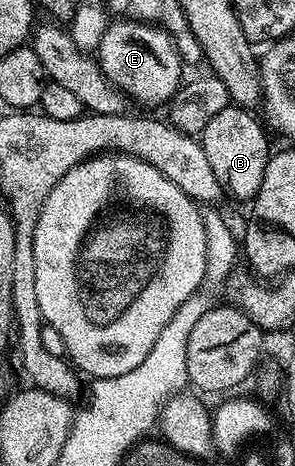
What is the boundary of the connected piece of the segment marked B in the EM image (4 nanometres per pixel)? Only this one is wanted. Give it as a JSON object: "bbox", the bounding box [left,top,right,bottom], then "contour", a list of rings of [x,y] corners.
{"bbox":[200,106,272,202],"contour":[[[231,106],[214,115],[212,122],[208,122],[200,133],[202,149],[204,154],[208,154],[212,174],[216,174],[222,184],[223,193],[246,202],[253,201],[254,195],[260,190],[260,182],[264,182],[264,166],[268,166],[272,155],[272,147],[266,141],[267,129],[263,121],[258,121],[254,115],[253,111]]]}

